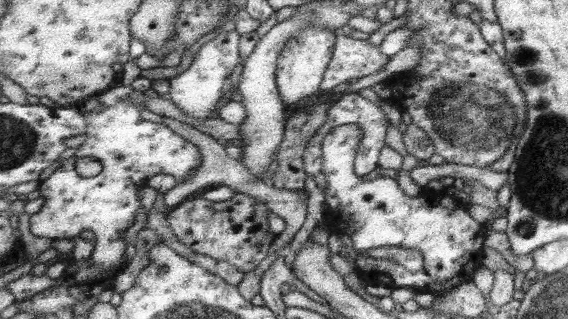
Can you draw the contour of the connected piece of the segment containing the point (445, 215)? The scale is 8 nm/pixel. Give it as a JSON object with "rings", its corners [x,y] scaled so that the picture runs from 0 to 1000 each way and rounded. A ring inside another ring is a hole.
{"rings":[[[613,389],[613,392],[600,392],[590,408],[585,411],[583,423],[576,426],[572,439],[567,445],[567,464],[570,470],[570,483],[567,486],[569,502],[569,533],[574,571],[576,571],[576,592],[572,602],[572,639],[574,649],[590,671],[590,677],[597,677],[597,702],[609,702],[606,727],[618,746],[621,759],[621,774],[632,784],[632,799],[625,812],[625,840],[634,859],[634,871],[643,881],[644,893],[650,890],[678,890],[688,897],[692,903],[727,903],[731,912],[734,903],[738,909],[745,909],[745,915],[761,918],[766,928],[766,937],[773,928],[785,928],[799,909],[805,897],[810,897],[812,887],[820,884],[835,868],[838,859],[838,846],[849,834],[847,809],[850,803],[850,781],[852,781],[852,752],[854,743],[859,737],[861,715],[847,696],[840,696],[829,671],[822,661],[820,643],[813,639],[801,614],[794,621],[794,614],[782,611],[782,608],[769,608],[759,621],[750,618],[738,618],[736,611],[731,618],[717,614],[710,605],[710,596],[702,589],[702,577],[699,577],[699,558],[687,558],[687,555],[674,555],[667,552],[650,567],[639,567],[636,561],[636,549],[627,542],[627,489],[630,473],[634,470],[636,442],[639,442],[639,408],[632,408],[629,392]],[[673,771],[701,771],[702,777],[727,777],[727,784],[738,784],[745,803],[745,840],[738,850],[720,853],[713,834],[706,828],[699,828],[695,815],[690,812],[667,812],[665,806],[657,809],[657,803],[643,803],[639,790],[646,790],[650,777],[671,777]]]}

